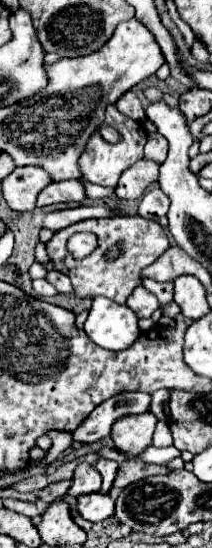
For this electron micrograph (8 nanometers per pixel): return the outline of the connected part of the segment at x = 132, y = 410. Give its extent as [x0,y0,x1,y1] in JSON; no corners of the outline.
[73,391,151,443]

